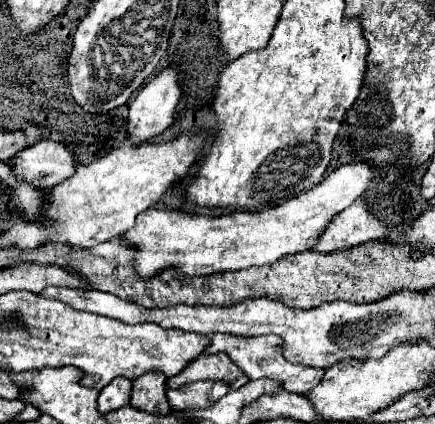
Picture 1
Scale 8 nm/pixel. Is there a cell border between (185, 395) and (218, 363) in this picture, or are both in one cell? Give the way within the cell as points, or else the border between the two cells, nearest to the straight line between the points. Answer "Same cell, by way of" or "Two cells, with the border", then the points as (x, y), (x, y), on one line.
Two cells, with the border (167, 389), (176, 389), (180, 386), (185, 386), (202, 380), (223, 380), (225, 383), (228, 383), (230, 385), (230, 389)

